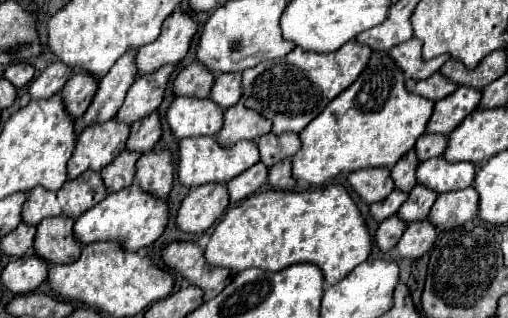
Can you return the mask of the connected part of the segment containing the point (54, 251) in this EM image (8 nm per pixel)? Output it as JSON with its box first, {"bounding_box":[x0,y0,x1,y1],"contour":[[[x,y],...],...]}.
{"bounding_box":[34,218,82,264],"contour":[[[44,218],[38,224],[34,254],[48,260],[50,264],[70,264],[74,262],[82,246],[74,238],[74,218]]]}

